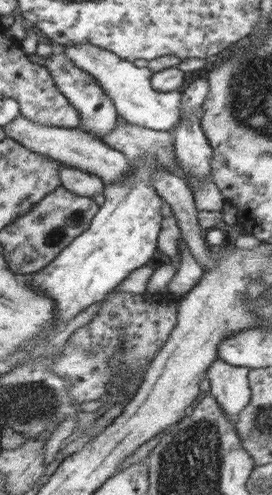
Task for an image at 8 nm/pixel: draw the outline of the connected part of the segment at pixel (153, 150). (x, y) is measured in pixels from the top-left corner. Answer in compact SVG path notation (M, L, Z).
M127 122L125 125L116 125L111 132L100 136L100 139L132 162L136 162L141 156L149 156L172 173L178 174L181 170L173 152L174 137L169 131L154 130Z

